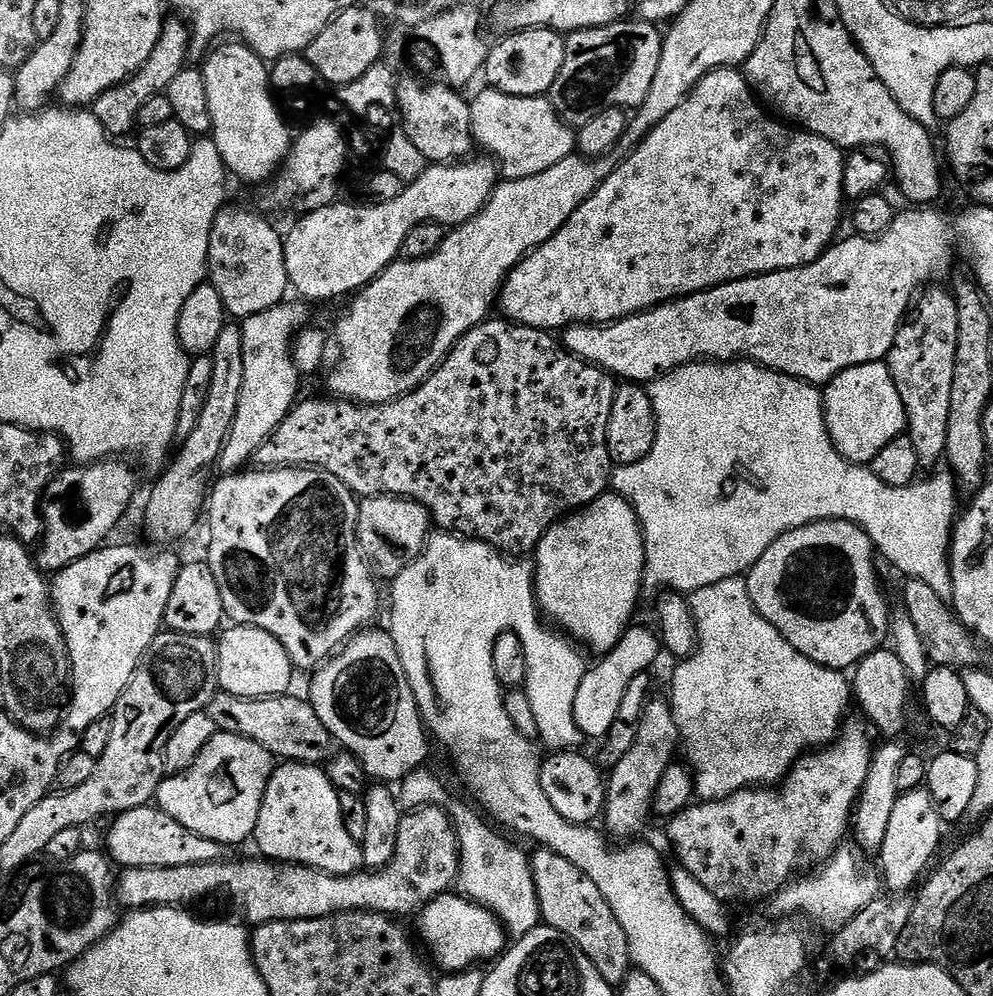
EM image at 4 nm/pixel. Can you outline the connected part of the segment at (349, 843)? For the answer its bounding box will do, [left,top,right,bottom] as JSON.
[254,762,365,876]

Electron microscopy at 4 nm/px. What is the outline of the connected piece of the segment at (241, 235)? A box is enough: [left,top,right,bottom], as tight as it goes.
[208,203,290,322]

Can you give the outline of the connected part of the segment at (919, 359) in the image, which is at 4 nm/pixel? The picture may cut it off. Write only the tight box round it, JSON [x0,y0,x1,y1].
[886,286,958,469]

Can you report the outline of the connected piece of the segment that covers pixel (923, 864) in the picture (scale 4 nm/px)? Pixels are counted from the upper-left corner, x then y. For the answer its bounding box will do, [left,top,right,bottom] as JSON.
[878,787,940,888]

